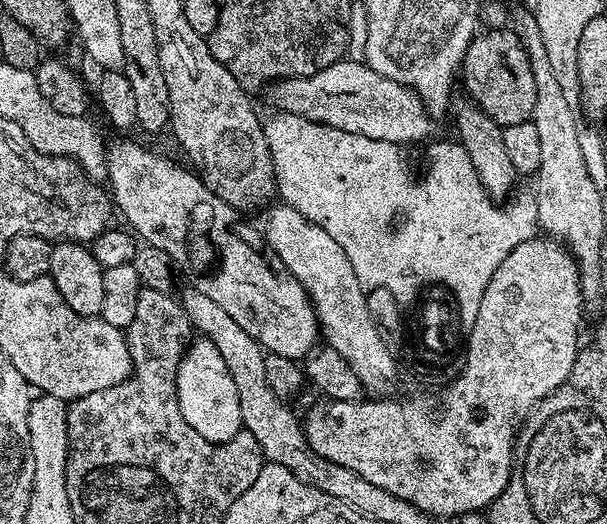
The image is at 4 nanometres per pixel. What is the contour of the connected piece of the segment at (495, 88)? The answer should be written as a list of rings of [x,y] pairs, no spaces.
[[[508,26],[481,31],[473,36],[466,54],[474,56],[464,56],[462,70],[480,72],[476,74],[476,84],[470,86],[470,90],[474,90],[470,98],[478,98],[477,106],[488,106],[484,112],[501,126],[514,126],[514,122],[531,120],[538,89],[534,87],[532,59],[526,54],[518,34]]]

